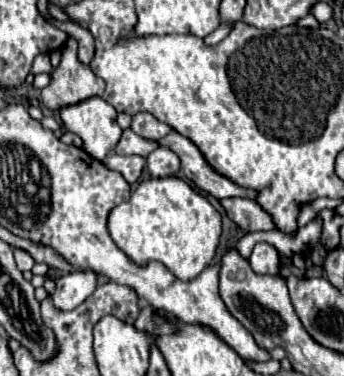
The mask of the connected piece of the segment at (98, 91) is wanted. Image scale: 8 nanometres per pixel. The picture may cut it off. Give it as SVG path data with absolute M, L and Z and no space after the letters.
M68 36L62 46L62 60L50 72L50 84L42 90L42 102L52 110L76 104L90 96L102 96L104 92L104 80L76 58L76 48L78 42Z

